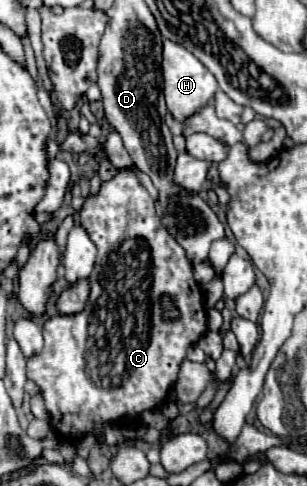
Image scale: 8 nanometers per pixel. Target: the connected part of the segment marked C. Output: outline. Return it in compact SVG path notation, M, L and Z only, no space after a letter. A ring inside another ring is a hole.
M122 170L110 182L102 182L98 196L90 196L84 202L80 224L98 248L96 266L90 274L90 300L80 314L48 318L44 324L44 350L28 360L28 378L40 386L50 424L64 436L60 440L70 444L88 436L96 424L128 424L144 410L160 408L178 378L186 350L206 332L202 286L194 280L192 264L184 248L170 236L166 226L162 226L154 210L154 200L134 172ZM164 292L170 294L180 308L180 320L176 322L168 322L160 316L158 298Z

